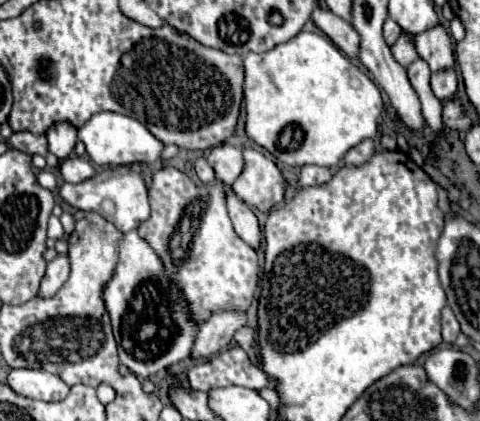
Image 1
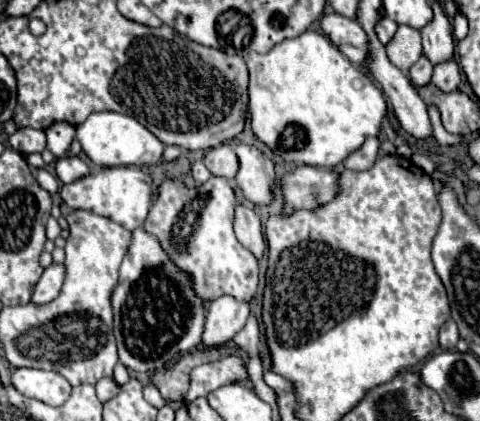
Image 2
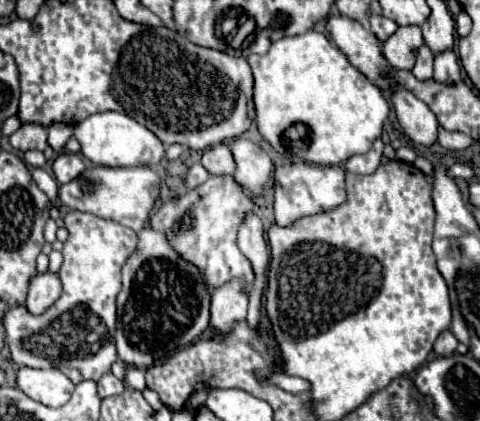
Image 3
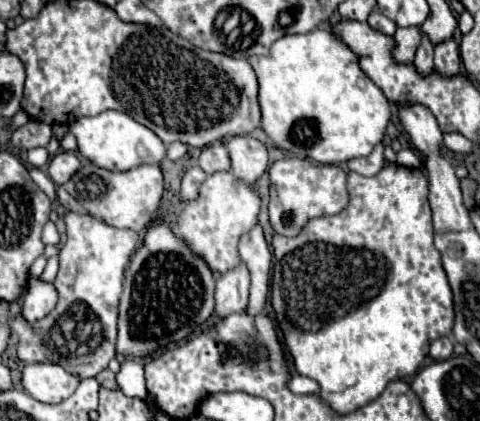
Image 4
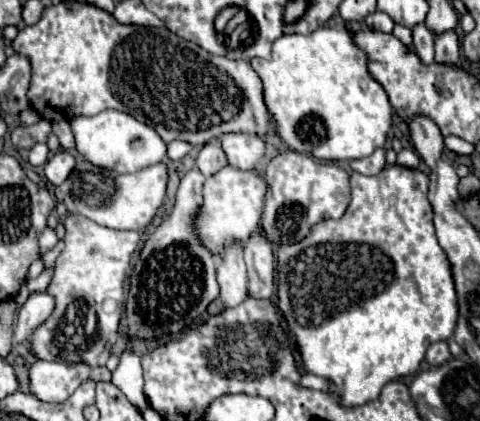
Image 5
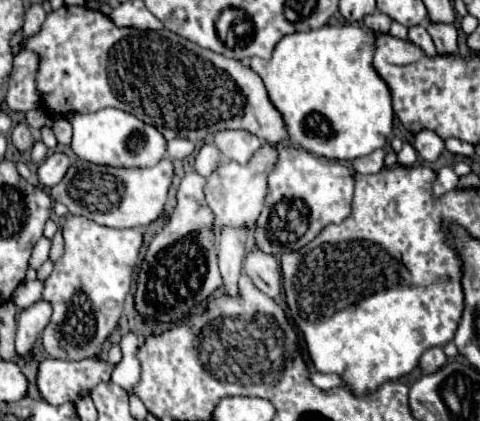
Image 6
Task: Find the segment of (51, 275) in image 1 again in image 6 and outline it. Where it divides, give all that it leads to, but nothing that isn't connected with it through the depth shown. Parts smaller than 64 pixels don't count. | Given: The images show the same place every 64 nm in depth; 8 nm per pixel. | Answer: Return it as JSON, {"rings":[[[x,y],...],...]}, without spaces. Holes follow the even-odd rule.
{"rings":[[[44,300],[36,302],[34,306],[22,310],[18,320],[18,334],[16,334],[16,352],[22,358],[32,358],[34,342],[38,340],[40,332],[48,326],[52,314],[52,306]]]}

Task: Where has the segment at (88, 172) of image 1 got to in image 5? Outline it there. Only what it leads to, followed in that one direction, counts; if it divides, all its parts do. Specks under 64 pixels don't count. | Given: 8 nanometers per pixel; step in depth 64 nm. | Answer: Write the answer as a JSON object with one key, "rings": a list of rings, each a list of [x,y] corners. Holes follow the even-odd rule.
{"rings":[[[56,152],[44,166],[44,178],[52,186],[58,186],[68,178],[72,170],[74,170],[74,158],[68,152]]]}

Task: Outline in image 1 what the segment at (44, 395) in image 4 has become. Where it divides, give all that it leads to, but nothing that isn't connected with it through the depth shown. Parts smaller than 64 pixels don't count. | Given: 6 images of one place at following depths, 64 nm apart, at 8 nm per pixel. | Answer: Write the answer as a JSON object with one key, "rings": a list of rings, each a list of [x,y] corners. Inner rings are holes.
{"rings":[[[12,370],[8,386],[20,396],[44,402],[60,402],[68,396],[68,384],[60,376],[44,370]]]}

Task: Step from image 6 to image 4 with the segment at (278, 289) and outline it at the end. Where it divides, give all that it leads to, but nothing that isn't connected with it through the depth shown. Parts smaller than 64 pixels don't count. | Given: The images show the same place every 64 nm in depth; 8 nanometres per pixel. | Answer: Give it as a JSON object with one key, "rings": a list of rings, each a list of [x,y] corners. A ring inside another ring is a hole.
{"rings":[[[256,224],[248,234],[240,238],[240,258],[250,270],[250,304],[248,314],[258,314],[264,310],[270,296],[270,270],[272,270],[272,252],[266,244],[260,224]]]}

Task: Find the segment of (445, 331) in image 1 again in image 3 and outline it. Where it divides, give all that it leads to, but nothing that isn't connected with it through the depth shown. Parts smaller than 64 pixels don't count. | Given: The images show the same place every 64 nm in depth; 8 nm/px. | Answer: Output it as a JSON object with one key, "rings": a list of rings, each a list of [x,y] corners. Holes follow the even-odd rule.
{"rings":[[[446,330],[438,336],[438,340],[434,344],[434,352],[436,352],[436,356],[450,356],[450,354],[454,354],[456,346],[458,346],[458,340],[454,338],[454,334],[450,330]]]}

